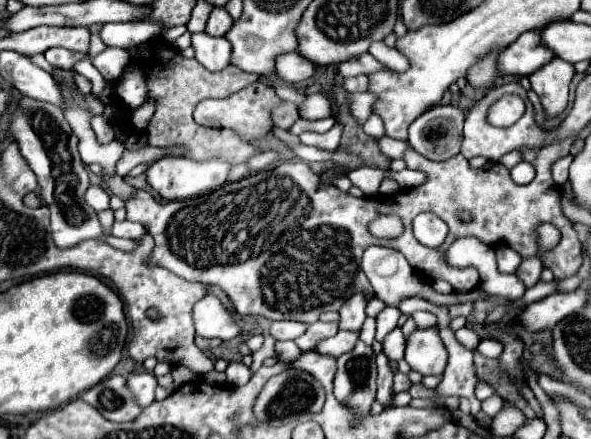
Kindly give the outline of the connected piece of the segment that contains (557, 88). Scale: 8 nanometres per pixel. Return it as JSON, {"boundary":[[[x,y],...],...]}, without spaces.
{"boundary":[[[554,58],[540,70],[528,76],[532,90],[538,94],[540,104],[544,106],[544,112],[548,118],[560,116],[568,106],[568,86],[574,76],[572,64]]]}

